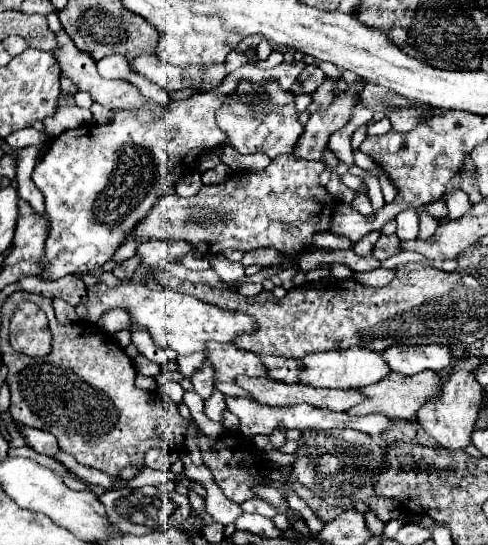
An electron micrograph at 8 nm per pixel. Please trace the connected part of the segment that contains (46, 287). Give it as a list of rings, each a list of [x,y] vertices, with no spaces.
[[[75,275],[55,279],[55,281],[45,281],[41,277],[23,277],[17,283],[23,291],[31,291],[31,293],[43,295],[43,297],[59,297],[59,299],[67,301],[69,305],[81,305],[87,301],[85,283],[81,279],[77,279]]]

